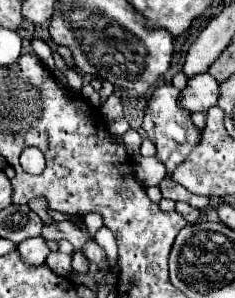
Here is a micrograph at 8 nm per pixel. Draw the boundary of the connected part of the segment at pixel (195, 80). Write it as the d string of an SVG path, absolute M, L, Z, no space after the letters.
M199 74L189 78L187 86L179 94L179 106L187 112L207 112L211 106L215 106L219 98L219 84L211 74Z

